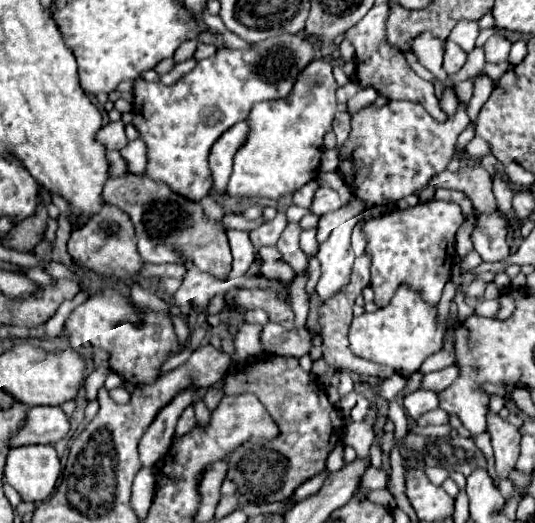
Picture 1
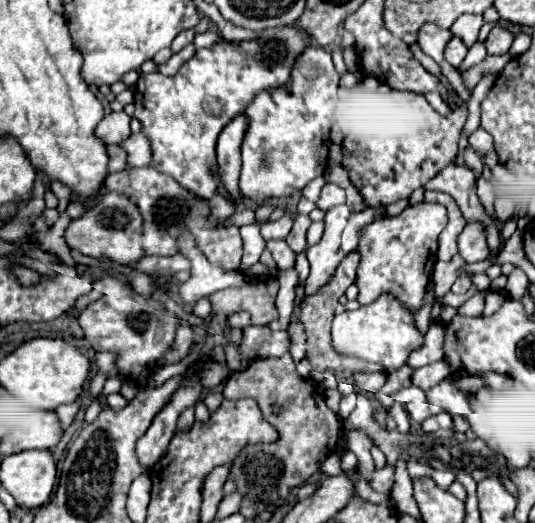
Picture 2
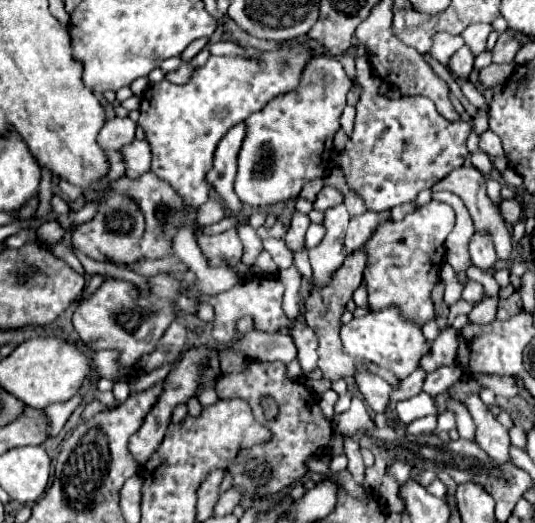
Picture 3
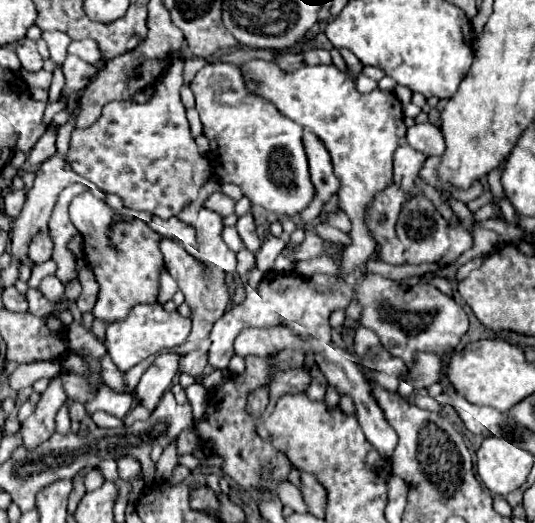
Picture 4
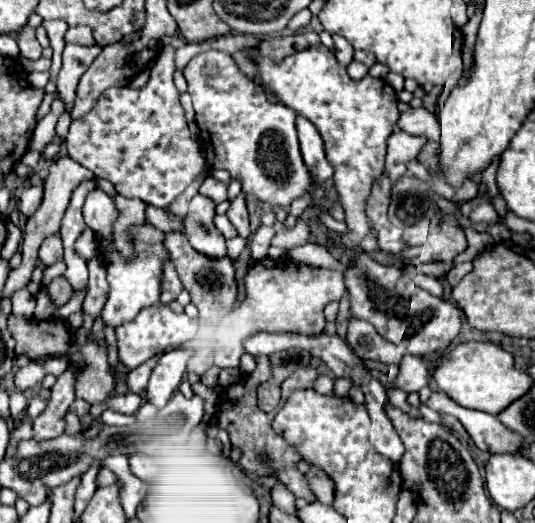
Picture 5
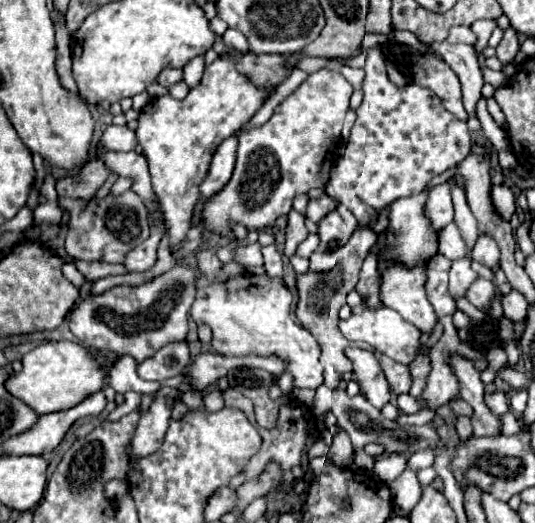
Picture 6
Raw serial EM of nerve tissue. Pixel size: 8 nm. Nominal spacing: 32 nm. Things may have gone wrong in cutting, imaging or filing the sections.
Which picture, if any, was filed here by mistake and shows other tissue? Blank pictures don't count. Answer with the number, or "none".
none

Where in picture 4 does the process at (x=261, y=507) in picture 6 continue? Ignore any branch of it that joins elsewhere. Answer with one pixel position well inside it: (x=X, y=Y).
(x=270, y=510)

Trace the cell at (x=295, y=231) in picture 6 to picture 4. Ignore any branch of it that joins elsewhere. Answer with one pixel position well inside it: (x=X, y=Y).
(x=244, y=226)

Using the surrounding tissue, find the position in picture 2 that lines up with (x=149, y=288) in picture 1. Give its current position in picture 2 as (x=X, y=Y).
(x=153, y=280)

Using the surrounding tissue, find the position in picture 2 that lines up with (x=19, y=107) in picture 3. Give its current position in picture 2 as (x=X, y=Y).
(x=15, y=103)

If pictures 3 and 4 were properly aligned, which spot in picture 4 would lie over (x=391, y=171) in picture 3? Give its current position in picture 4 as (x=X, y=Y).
(x=150, y=176)

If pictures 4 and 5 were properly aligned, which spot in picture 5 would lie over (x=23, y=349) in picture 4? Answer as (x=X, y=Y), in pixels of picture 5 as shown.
(x=31, y=348)

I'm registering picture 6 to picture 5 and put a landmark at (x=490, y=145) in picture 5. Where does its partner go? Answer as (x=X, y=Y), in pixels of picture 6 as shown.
(x=42, y=146)

